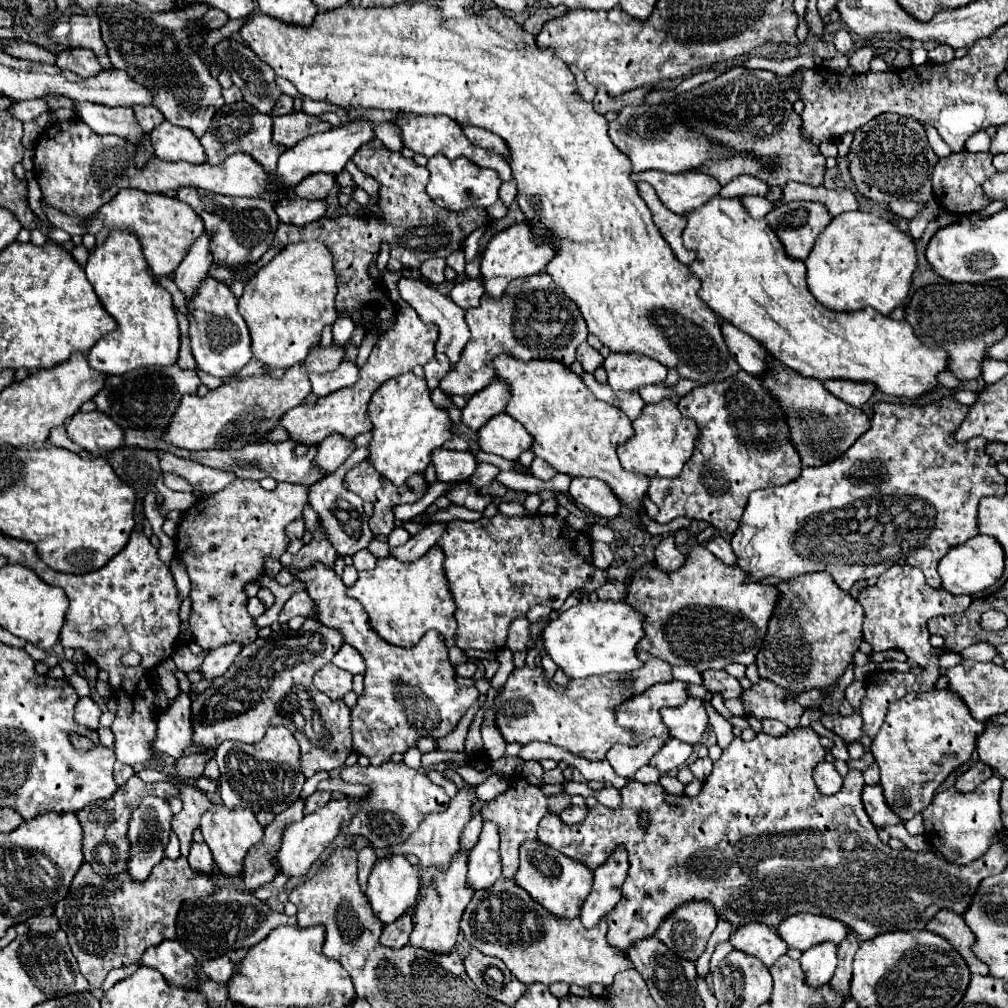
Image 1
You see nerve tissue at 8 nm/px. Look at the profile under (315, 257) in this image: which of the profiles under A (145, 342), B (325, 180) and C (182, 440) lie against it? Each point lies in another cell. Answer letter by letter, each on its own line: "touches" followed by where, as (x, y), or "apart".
A: apart
B: apart
C: touches (304, 357)

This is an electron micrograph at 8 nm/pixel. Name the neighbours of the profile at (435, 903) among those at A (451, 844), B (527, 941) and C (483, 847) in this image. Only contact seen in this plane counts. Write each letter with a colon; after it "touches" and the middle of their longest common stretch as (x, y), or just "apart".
A: touches (437, 868)
B: touches (464, 911)
C: touches (466, 875)

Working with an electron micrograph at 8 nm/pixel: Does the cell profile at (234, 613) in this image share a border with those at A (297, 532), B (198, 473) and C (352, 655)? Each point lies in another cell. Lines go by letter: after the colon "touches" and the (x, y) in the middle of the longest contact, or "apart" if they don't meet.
A: touches (287, 524)
B: touches (224, 487)
C: apart

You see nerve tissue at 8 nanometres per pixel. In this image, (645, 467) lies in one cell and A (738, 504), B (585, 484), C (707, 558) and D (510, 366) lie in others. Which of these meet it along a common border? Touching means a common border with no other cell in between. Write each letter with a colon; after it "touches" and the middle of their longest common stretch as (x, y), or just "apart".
A: touches (693, 450)
B: apart
C: apart
D: touches (620, 461)

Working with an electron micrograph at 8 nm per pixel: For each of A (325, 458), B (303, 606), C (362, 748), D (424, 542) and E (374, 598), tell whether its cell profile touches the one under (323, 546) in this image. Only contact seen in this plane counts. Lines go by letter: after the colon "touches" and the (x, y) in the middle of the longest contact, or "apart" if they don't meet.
A: apart
B: apart
C: touches (312, 566)
D: apart
E: apart

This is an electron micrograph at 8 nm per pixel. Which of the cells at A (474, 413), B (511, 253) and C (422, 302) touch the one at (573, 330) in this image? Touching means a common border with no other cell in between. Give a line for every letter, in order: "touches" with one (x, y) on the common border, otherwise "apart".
A: touches (482, 389)
B: touches (513, 280)
C: touches (468, 339)

